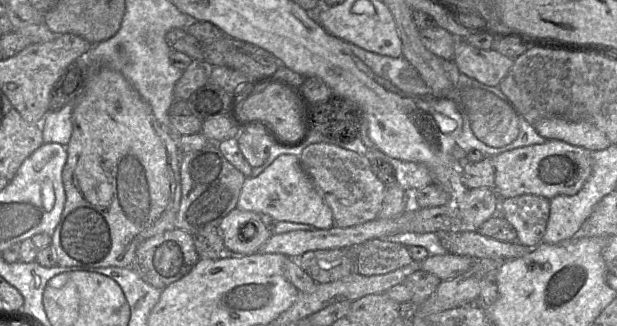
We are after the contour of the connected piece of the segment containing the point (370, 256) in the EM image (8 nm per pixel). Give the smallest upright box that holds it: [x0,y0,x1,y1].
[356,239,413,276]

